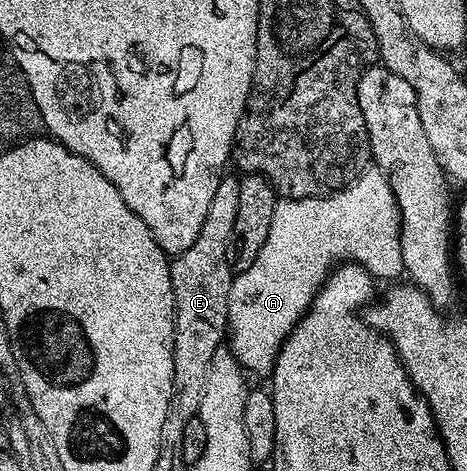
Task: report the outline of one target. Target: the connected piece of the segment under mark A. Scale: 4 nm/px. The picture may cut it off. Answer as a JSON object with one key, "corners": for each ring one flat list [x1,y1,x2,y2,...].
{"corners":[[378,167,364,169,363,174,356,177,351,184,322,197,285,197,276,200,273,219,269,222,269,235,265,235,265,243,261,251,257,251,257,259,253,259,247,269,240,269,232,276,227,292,229,347,248,374,270,374,279,348,294,331,299,320,307,314,332,269,340,263,362,265,375,279,395,277,404,272,399,208,387,181,387,174]]}

